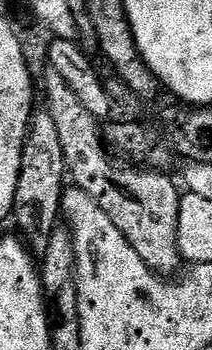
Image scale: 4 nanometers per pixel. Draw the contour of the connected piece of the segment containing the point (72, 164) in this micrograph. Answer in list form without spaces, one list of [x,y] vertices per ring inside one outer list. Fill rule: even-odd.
[[[52,68],[46,69],[45,94],[49,97],[47,109],[55,120],[55,132],[59,132],[59,144],[63,147],[67,174],[72,185],[85,194],[90,194],[95,204],[99,204],[99,208],[103,208],[103,212],[111,216],[111,224],[115,224],[115,228],[123,232],[127,244],[131,244],[131,248],[139,252],[147,268],[162,276],[176,275],[183,266],[177,247],[182,191],[177,190],[176,184],[160,169],[142,168],[128,161],[116,162],[103,141],[99,119],[83,108],[67,81]]]

